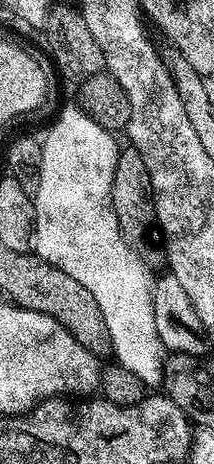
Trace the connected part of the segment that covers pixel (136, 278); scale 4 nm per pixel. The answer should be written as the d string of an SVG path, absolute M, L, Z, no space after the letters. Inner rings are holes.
M54 120L48 129L49 134L43 137L41 141L41 174L39 175L39 187L35 194L35 252L47 263L67 271L67 275L71 275L71 279L83 283L83 287L87 287L87 291L91 291L91 295L95 295L95 303L99 303L99 311L103 311L103 323L107 323L111 353L116 364L127 367L127 371L131 371L131 375L139 375L139 379L146 387L160 386L163 381L163 350L159 331L155 331L155 311L151 303L151 295L153 294L151 273L145 262L142 261L140 252L121 233L113 214L111 183L115 179L115 163L119 152L119 144L117 145L116 139L113 138L116 136L110 130L99 127L99 123L94 123L94 125L59 125Z

